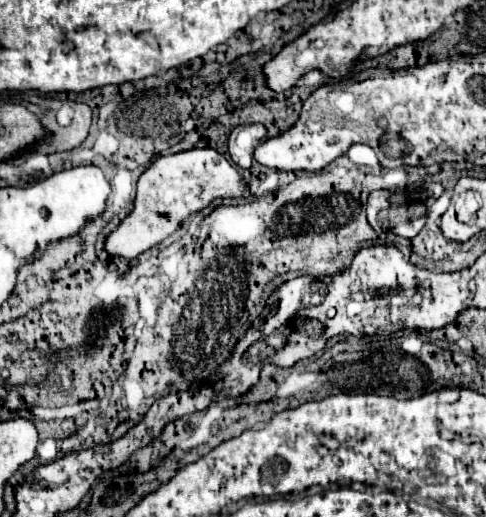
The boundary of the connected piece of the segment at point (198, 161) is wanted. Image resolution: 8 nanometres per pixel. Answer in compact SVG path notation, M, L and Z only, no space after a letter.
M193 148L171 156L157 158L137 182L137 198L133 212L109 234L105 250L111 256L135 258L157 246L195 212L201 212L217 198L243 198L249 192L247 182L223 154L213 148Z

